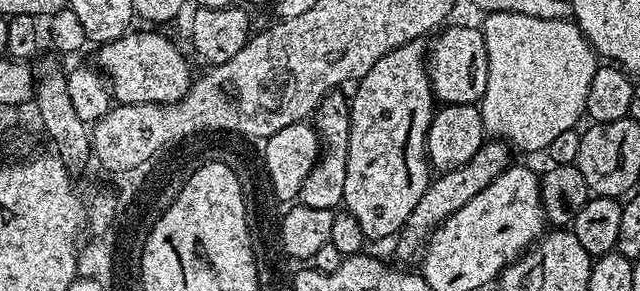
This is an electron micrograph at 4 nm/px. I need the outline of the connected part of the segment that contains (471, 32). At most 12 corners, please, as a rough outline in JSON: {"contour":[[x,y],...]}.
{"contour":[[483,31],[434,35],[427,72],[440,103],[477,104],[489,80]]}

